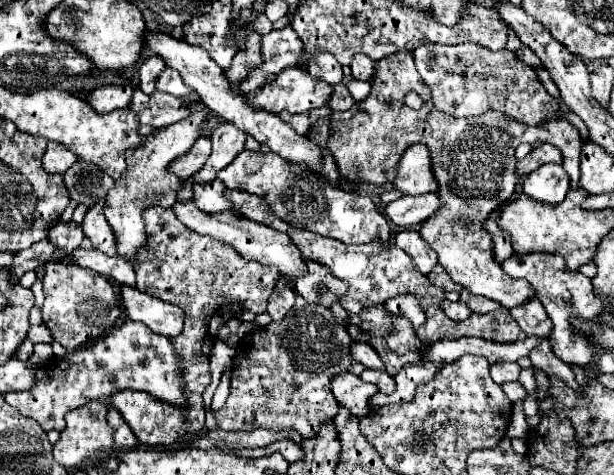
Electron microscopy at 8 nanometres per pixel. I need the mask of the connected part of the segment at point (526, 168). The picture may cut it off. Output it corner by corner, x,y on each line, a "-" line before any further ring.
542,143
542,145
534,147
534,151
530,155
526,155
522,161
518,161
516,175
524,177
524,175
532,173
534,169
538,169
540,165
546,165
546,163
562,163
562,153
556,147

